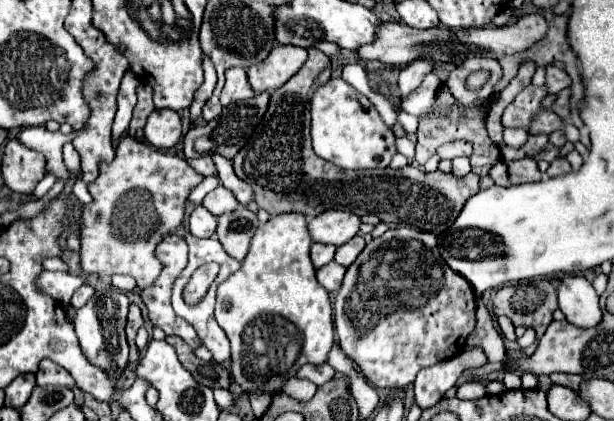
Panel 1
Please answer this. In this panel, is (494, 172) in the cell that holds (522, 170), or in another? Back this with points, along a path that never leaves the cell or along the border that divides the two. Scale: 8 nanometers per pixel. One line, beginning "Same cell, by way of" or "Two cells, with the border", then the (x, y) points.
Two cells, with the border (504, 161), (504, 164), (507, 166), (508, 169), (509, 185)

